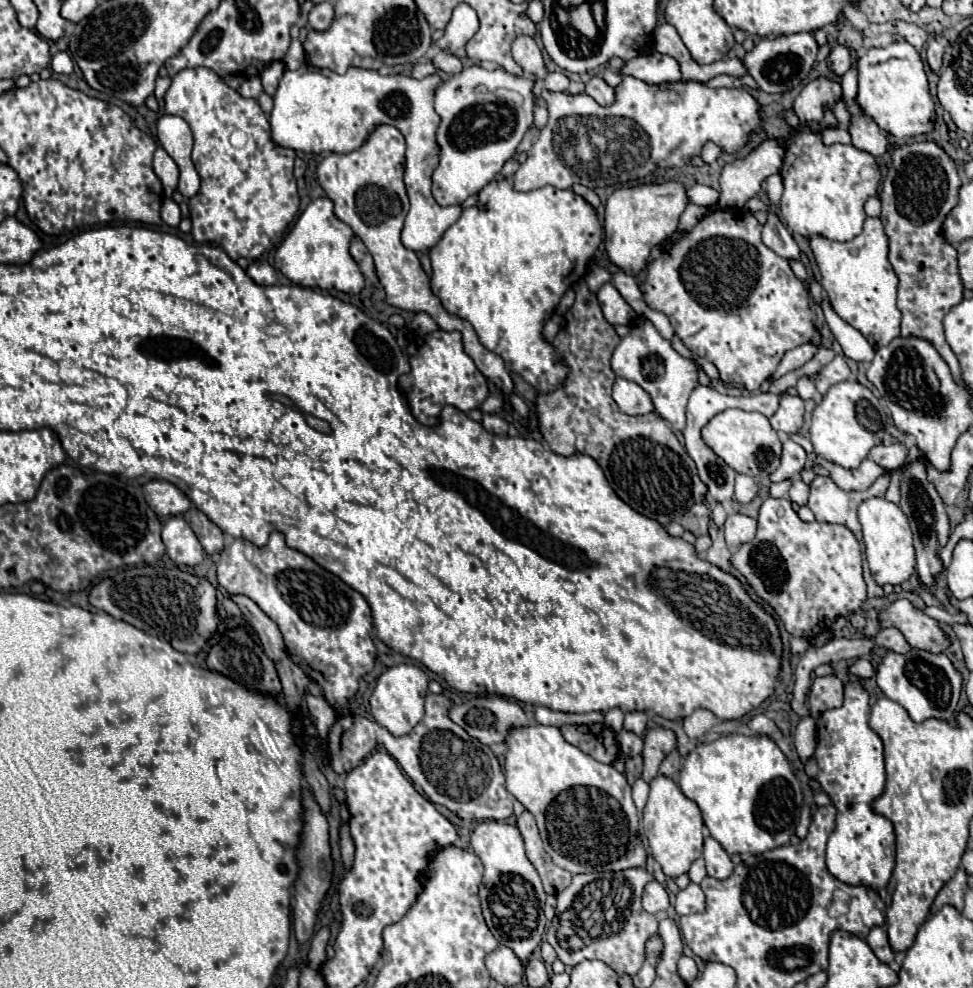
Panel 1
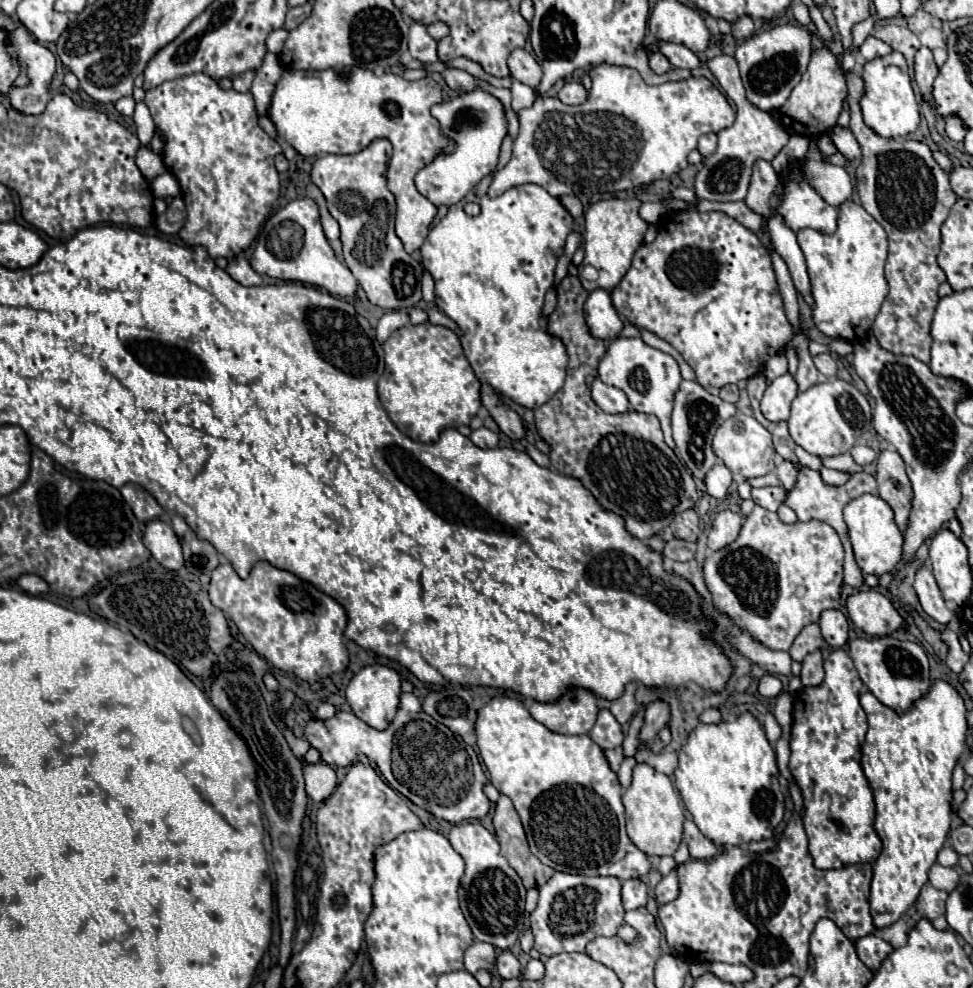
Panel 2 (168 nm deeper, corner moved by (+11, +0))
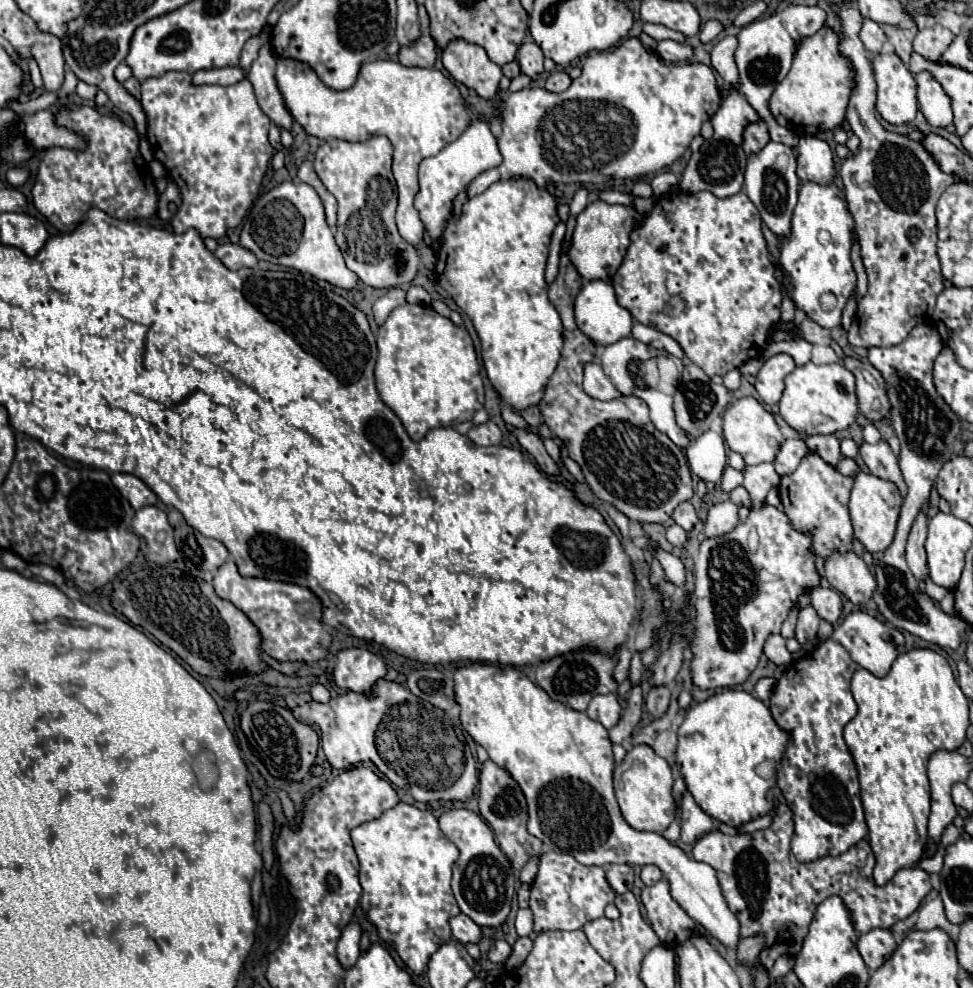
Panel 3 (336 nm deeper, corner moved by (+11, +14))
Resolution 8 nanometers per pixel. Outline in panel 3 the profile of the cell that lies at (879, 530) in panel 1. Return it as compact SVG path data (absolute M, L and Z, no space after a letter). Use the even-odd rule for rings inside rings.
M862 471L856 475L854 487L850 491L850 519L854 525L854 537L864 545L868 553L882 553L884 549L888 549L892 537L896 535L900 505L902 505L902 497L894 483Z

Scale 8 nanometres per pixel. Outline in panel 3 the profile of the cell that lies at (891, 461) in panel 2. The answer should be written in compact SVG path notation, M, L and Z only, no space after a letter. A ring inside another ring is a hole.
M884 439L878 441L876 445L862 443L860 455L862 455L862 459L864 459L864 463L872 475L886 479L886 481L892 481L900 489L900 495L902 497L906 495L906 483L904 483L900 467L898 467L896 453L892 451L892 447Z

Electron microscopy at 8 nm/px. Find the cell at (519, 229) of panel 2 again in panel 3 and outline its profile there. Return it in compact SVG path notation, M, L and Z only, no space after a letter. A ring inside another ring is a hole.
M516 177L490 185L484 193L470 197L460 211L460 217L450 217L440 237L436 277L440 287L454 299L454 303L470 317L482 343L482 359L486 375L498 395L514 409L536 405L544 397L544 389L556 371L564 347L560 315L548 301L548 285L544 281L544 267L548 259L550 235L560 223L558 203L552 193L540 189L532 179Z

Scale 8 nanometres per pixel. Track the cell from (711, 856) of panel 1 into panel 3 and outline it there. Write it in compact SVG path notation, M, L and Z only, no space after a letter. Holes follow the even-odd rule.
M690 793L684 795L682 799L682 841L684 843L696 843L702 835L710 833L714 829L714 819L710 815L706 815L696 801L692 799Z

